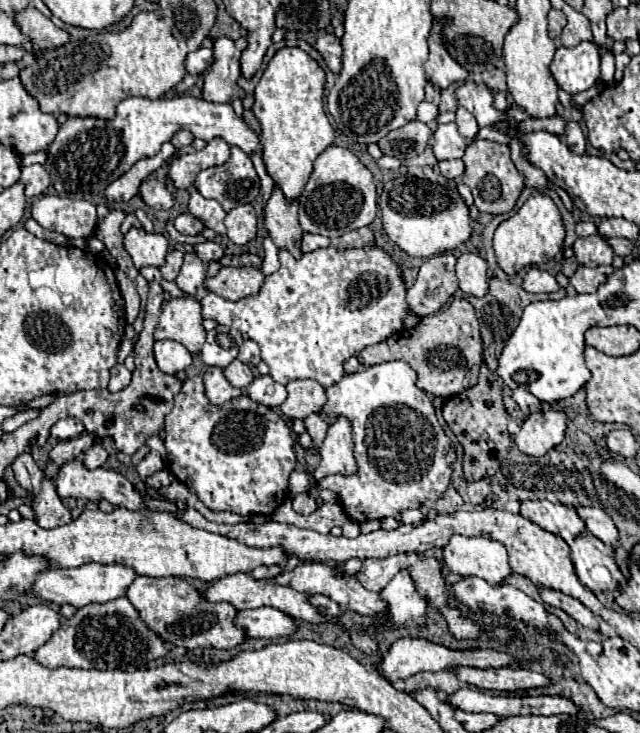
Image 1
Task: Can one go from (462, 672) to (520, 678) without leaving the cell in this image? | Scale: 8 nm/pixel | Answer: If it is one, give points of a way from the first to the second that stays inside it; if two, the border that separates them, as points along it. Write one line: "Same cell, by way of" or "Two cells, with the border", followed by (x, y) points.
Same cell, by way of (501, 681), (515, 675)

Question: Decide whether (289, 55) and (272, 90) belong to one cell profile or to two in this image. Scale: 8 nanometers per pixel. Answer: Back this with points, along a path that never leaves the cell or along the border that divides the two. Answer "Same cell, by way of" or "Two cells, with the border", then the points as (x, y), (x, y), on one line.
Same cell, by way of (286, 75)

